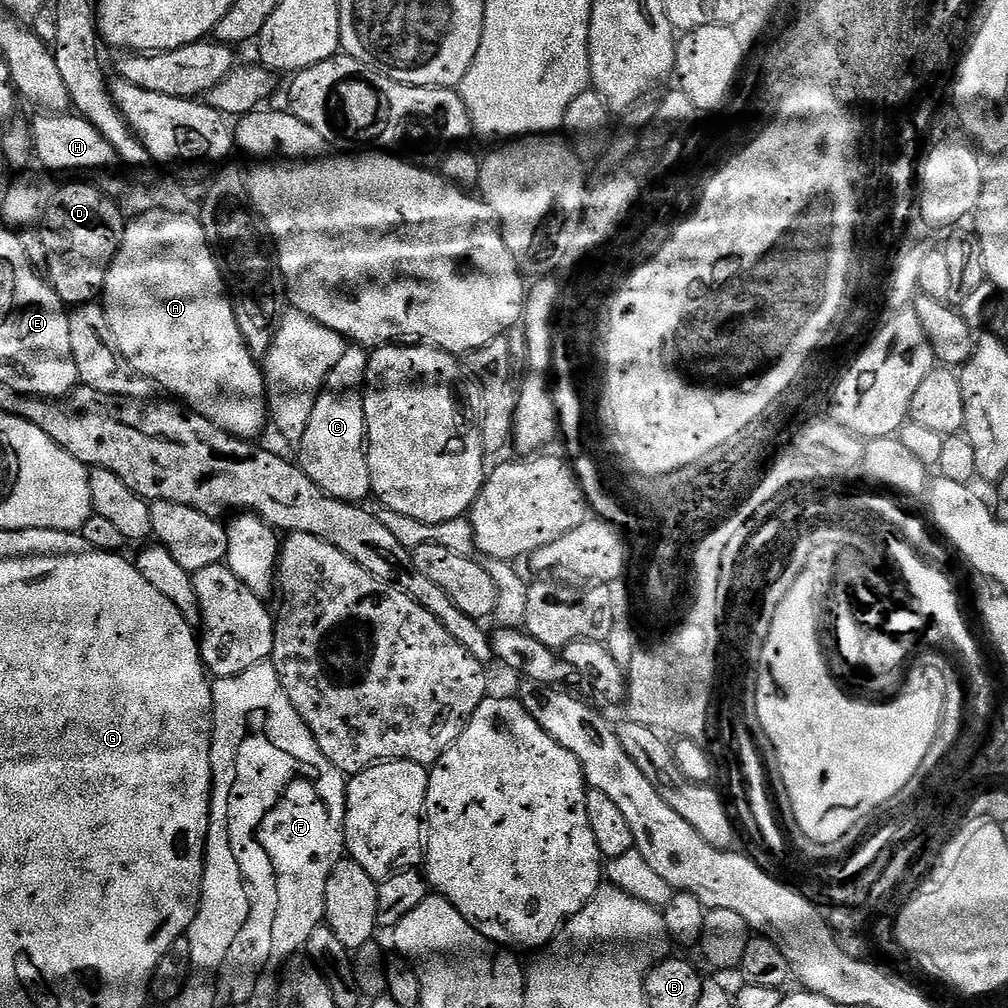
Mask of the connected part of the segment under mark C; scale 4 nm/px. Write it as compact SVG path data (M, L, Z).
M350 346L338 358L334 370L324 379L324 388L314 402L306 434L298 442L300 469L318 487L339 500L364 502L373 495L368 465L366 414L364 413L364 383L368 369L369 349Z

